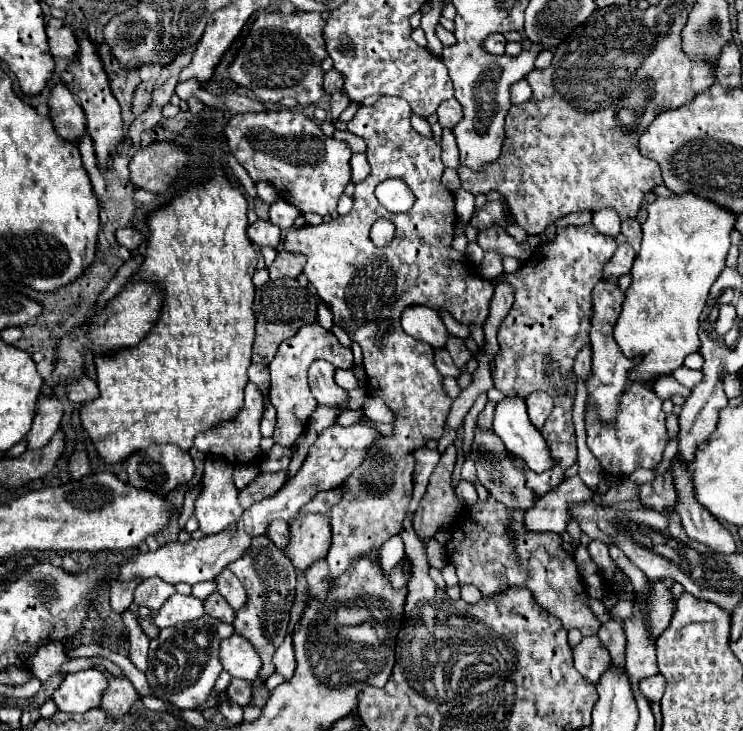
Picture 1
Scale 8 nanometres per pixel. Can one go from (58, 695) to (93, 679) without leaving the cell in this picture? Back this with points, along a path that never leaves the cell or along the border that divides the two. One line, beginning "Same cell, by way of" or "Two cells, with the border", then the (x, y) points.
Same cell, by way of (60, 702), (81, 702)

